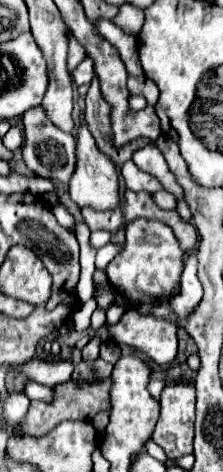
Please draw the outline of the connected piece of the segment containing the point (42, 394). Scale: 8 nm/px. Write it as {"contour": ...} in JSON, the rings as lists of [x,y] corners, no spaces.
{"contour":[[[26,381],[24,383],[24,395],[28,395],[30,399],[50,399],[50,395],[52,395],[52,389],[48,389],[46,385],[40,385],[40,383],[36,383],[36,381]]]}

